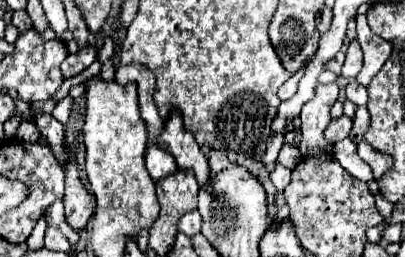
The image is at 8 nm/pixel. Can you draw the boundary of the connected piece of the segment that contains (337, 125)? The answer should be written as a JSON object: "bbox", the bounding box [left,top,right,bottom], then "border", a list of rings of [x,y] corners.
{"bbox":[326,115,352,143],"border":[[[342,115],[338,119],[332,119],[330,125],[328,125],[328,129],[326,129],[326,139],[330,143],[336,143],[340,139],[346,139],[348,133],[350,133],[350,129],[352,129],[352,119],[350,117]]]}

